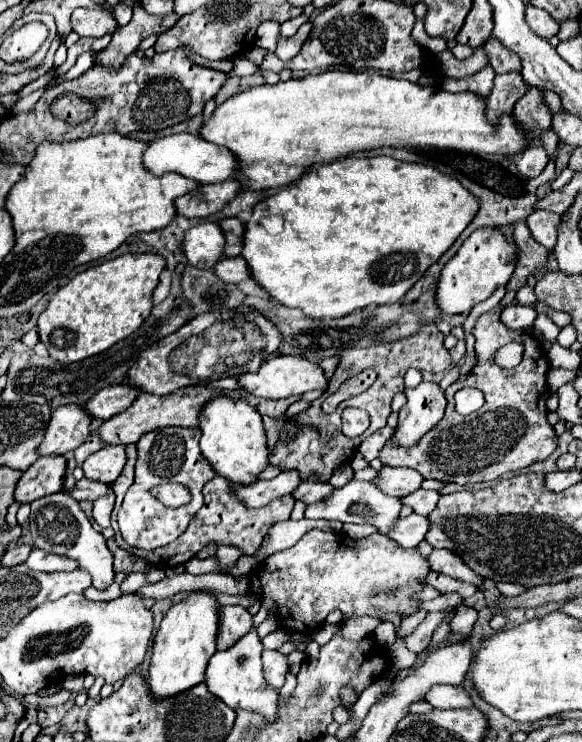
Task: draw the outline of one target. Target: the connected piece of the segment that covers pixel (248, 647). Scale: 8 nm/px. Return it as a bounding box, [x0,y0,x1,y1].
[206,598,278,720]

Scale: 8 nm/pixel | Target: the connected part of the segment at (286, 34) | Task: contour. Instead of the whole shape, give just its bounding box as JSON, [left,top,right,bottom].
[278,14,309,40]

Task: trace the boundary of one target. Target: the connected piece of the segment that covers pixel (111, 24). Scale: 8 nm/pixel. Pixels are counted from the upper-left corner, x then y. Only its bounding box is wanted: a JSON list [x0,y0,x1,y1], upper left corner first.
[72,8,118,38]

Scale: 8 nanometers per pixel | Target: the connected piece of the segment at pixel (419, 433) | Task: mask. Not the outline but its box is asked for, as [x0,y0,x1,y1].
[392,382,446,446]

